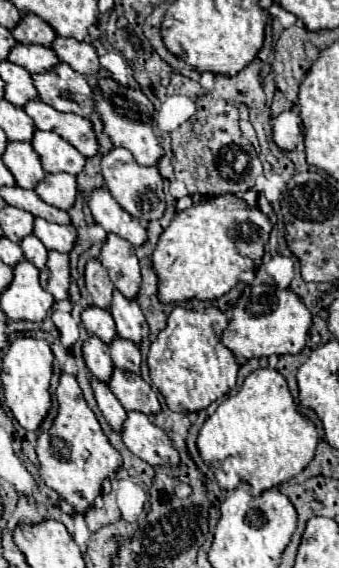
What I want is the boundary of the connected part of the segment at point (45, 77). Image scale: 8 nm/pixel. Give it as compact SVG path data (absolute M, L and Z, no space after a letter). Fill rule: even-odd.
M65 62L43 74L33 74L33 86L39 92L39 100L59 112L73 112L83 118L93 112L93 92L87 76L75 72Z

